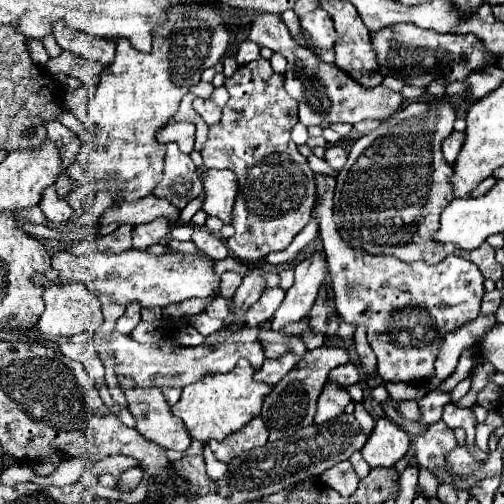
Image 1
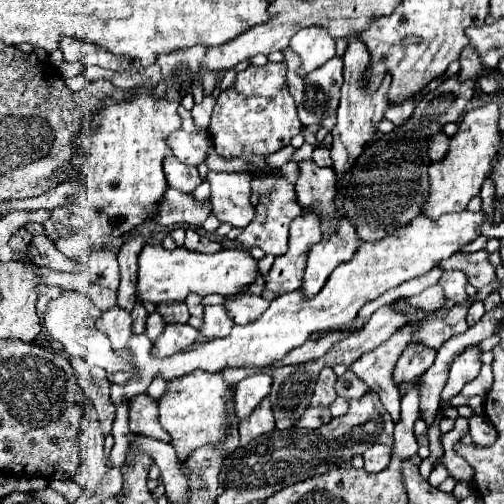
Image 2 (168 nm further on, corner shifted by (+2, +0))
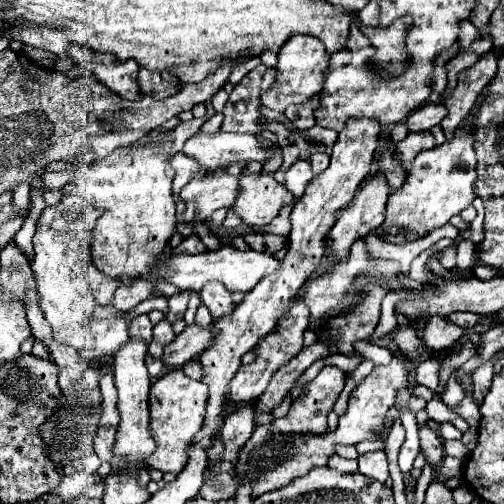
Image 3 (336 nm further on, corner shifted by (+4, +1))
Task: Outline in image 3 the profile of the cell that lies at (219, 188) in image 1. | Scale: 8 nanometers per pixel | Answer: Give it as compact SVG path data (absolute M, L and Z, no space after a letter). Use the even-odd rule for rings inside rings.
M244 176L242 190L232 206L242 220L250 226L270 224L286 204L294 204L296 198L274 176Z

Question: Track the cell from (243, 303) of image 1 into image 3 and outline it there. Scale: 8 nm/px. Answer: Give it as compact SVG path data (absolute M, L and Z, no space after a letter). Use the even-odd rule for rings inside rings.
M188 326L180 336L176 336L162 354L162 362L168 368L182 368L190 358L200 354L202 350L208 348L212 340L212 326L208 328L198 328L198 326Z

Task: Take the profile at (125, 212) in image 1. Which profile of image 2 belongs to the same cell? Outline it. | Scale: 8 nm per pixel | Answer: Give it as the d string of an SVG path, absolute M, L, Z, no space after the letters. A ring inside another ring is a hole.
M166 189L166 195L162 197L162 201L158 203L152 221L170 227L170 225L180 225L180 223L188 223L188 225L196 225L200 227L204 223L204 219L210 215L210 203L196 203L194 197L190 193L182 193L176 189Z

